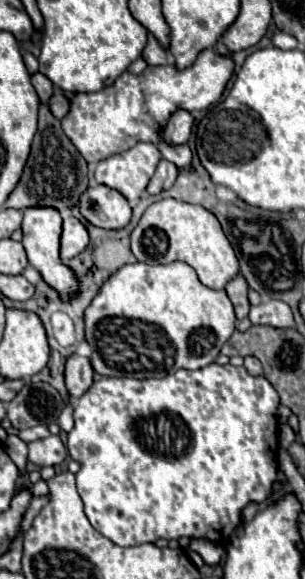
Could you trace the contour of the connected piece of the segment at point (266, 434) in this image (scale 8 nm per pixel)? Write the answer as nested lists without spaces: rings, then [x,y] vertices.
[[[210,363],[208,367],[196,371],[178,369],[176,373],[166,375],[162,379],[144,379],[144,381],[102,377],[78,399],[74,409],[74,429],[68,433],[68,453],[74,461],[80,463],[80,471],[76,473],[76,487],[84,501],[84,513],[88,521],[96,531],[100,531],[104,537],[108,537],[110,541],[122,547],[154,543],[156,539],[180,539],[180,537],[210,539],[214,543],[228,541],[228,537],[240,523],[242,509],[248,503],[262,503],[272,493],[272,485],[276,481],[276,471],[278,471],[278,465],[274,467],[274,447],[278,451],[278,439],[276,439],[278,405],[280,405],[278,393],[266,381],[266,377],[254,377],[244,367],[234,367],[230,363],[228,365]]]

